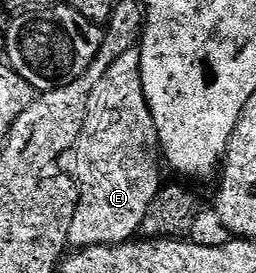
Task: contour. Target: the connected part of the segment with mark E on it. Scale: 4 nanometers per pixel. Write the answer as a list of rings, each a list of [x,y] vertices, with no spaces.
[[[138,49],[117,56],[109,72],[93,88],[73,157],[79,205],[69,224],[68,247],[116,246],[132,241],[161,185],[159,137],[141,84]]]

